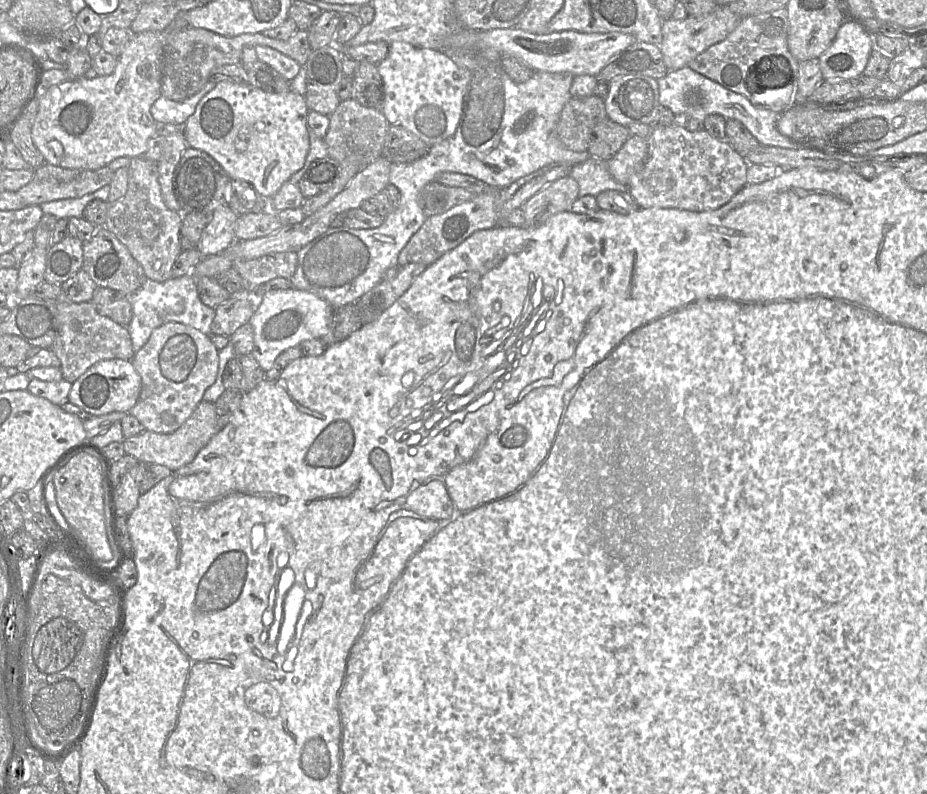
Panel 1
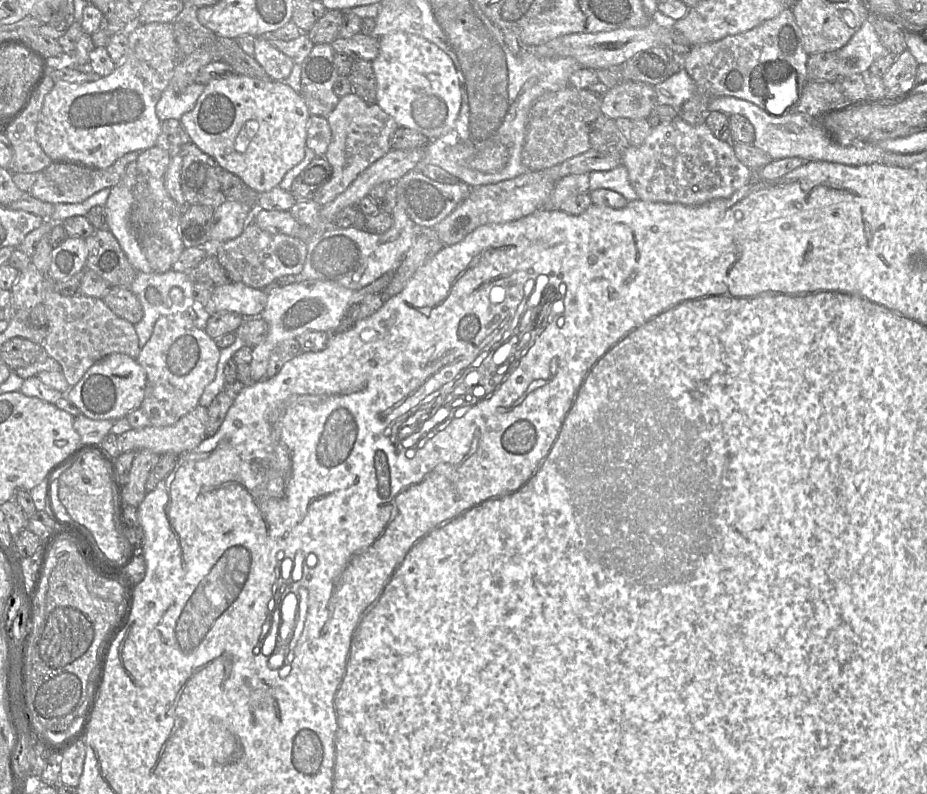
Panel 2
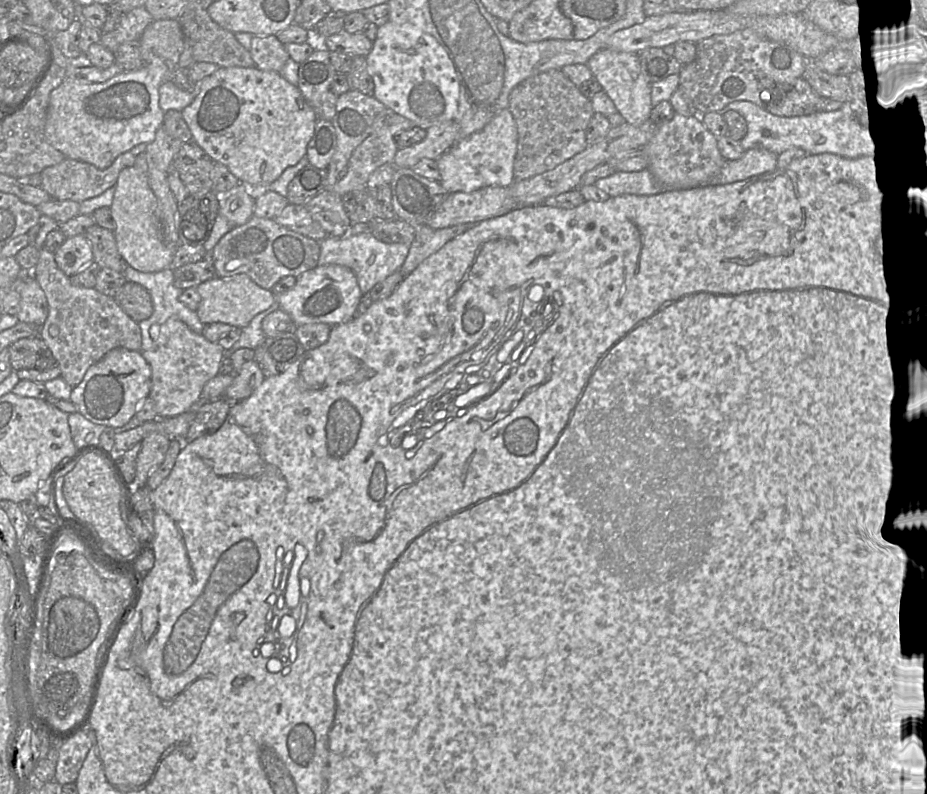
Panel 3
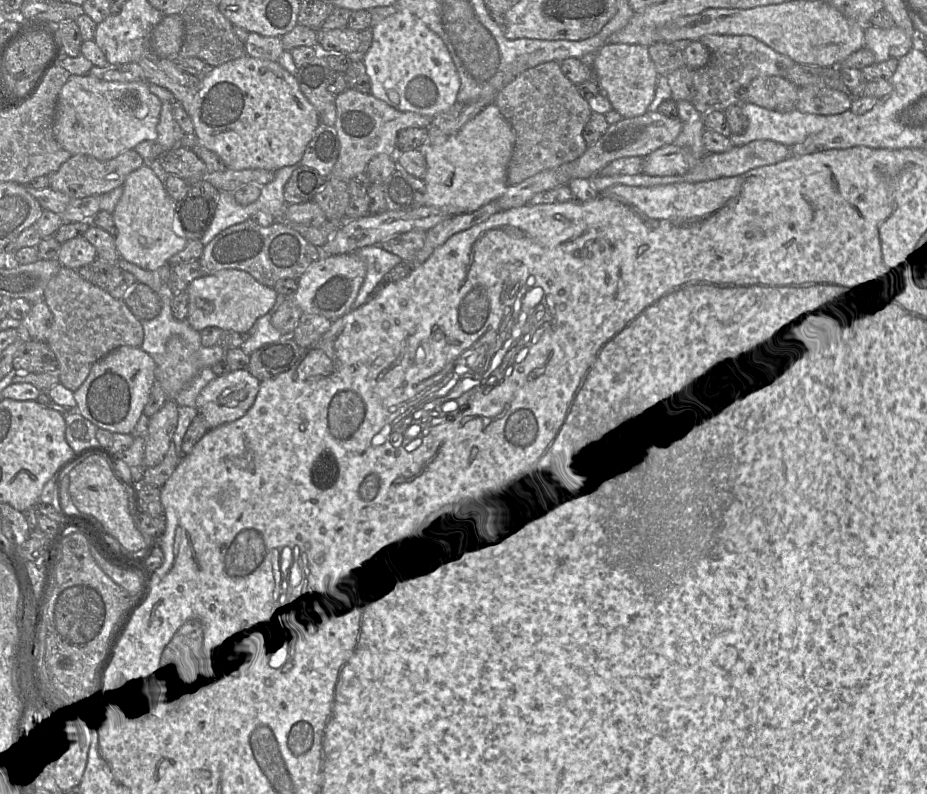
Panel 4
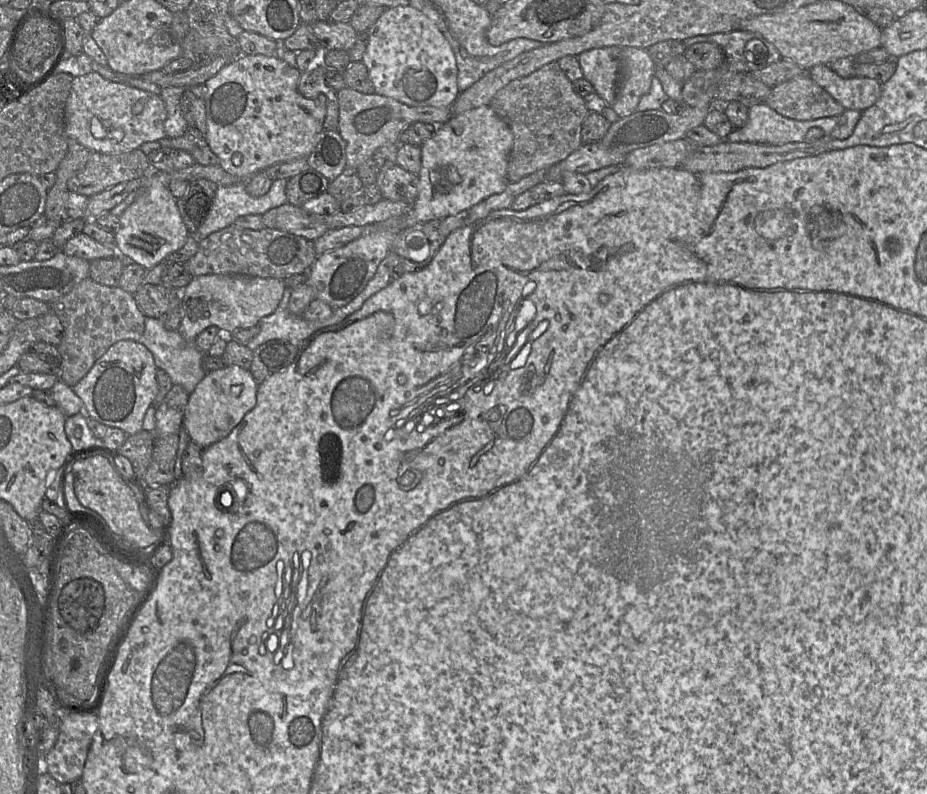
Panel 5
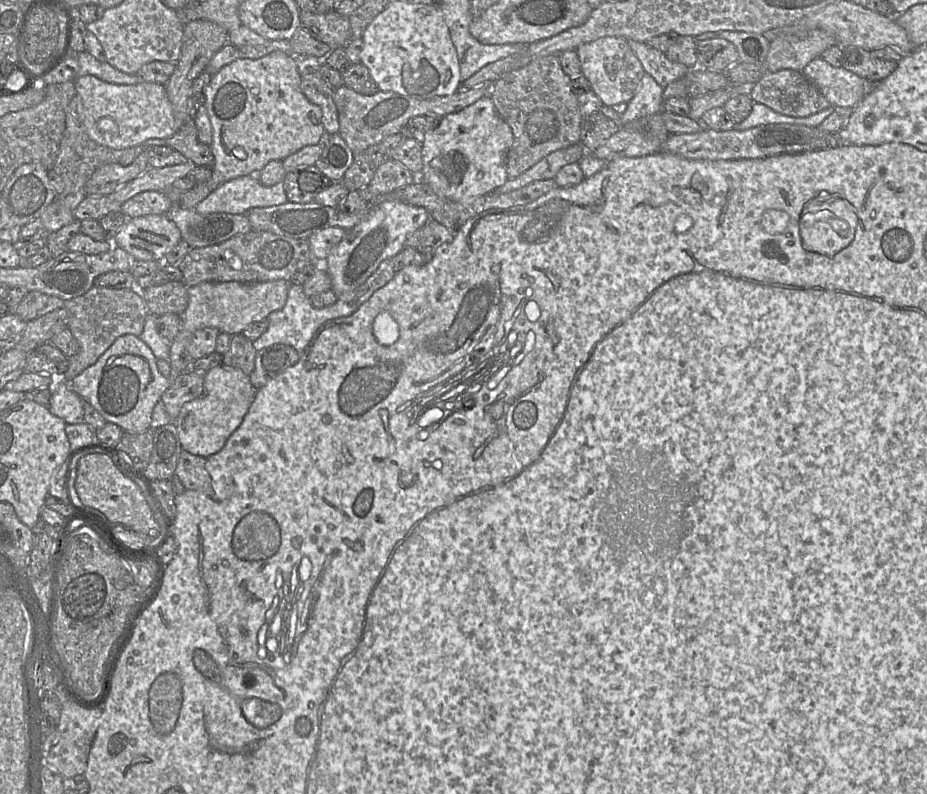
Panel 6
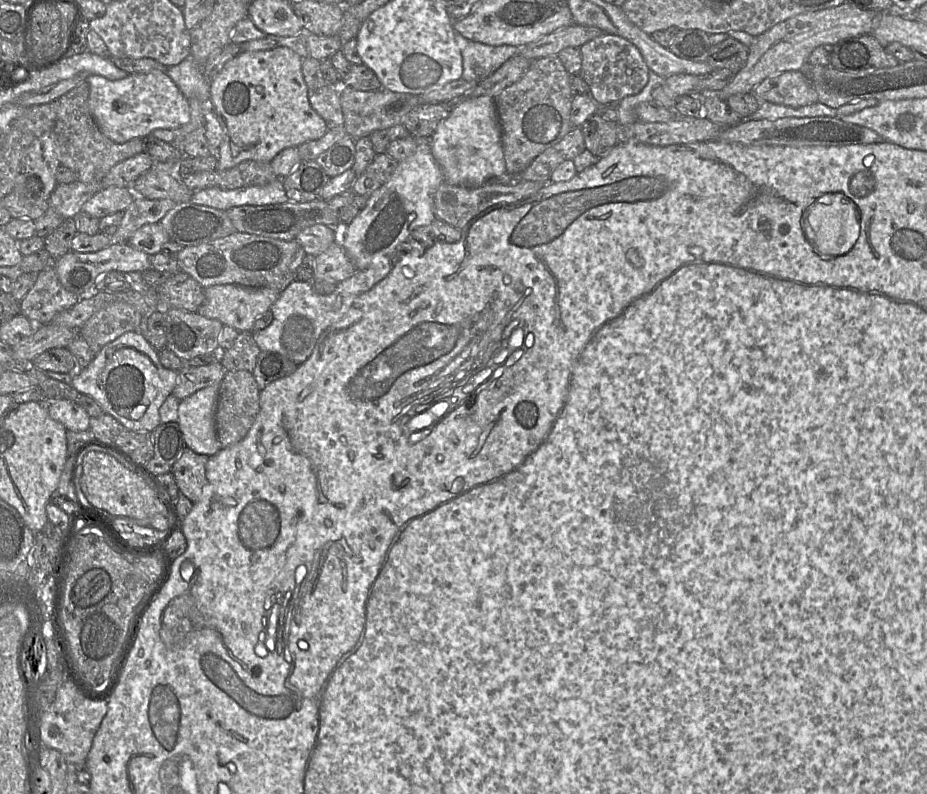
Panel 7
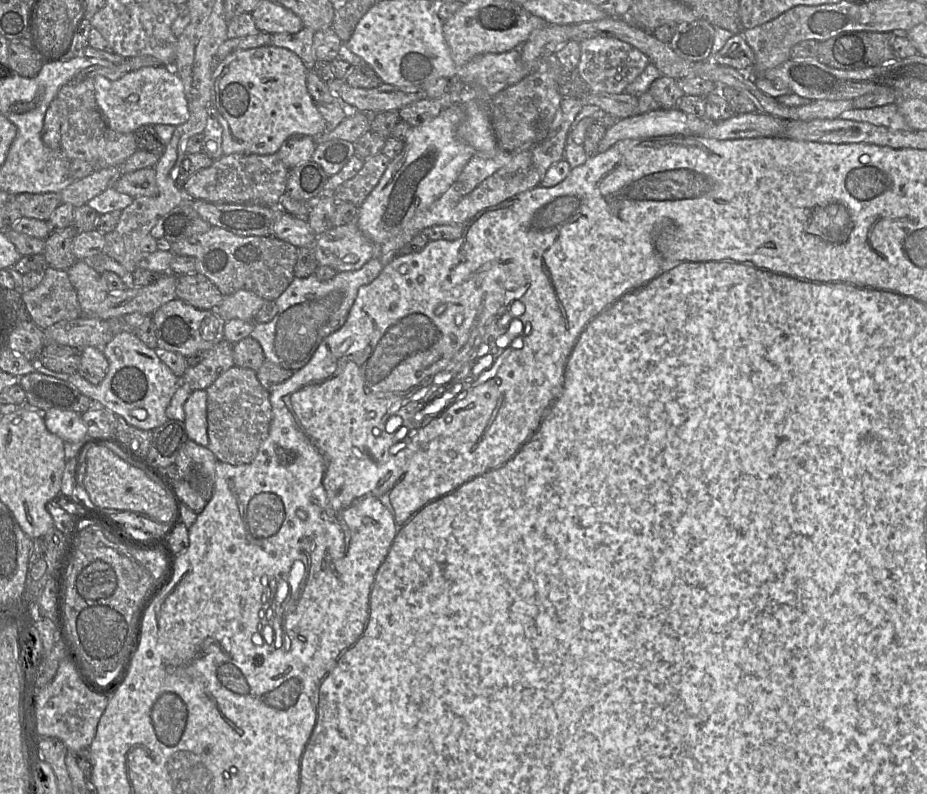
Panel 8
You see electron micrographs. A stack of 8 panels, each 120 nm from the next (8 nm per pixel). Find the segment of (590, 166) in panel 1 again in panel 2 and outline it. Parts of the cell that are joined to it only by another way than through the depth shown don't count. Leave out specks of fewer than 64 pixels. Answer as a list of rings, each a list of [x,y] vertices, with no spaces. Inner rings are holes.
[[[621,164],[608,171],[589,173],[589,191],[605,188],[621,194],[629,202],[638,200],[638,195],[631,185],[627,168]]]

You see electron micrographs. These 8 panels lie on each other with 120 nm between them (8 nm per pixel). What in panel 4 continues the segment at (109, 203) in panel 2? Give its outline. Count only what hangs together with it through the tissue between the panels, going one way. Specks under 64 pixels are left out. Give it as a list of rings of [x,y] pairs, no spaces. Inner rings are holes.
[[[149,165],[131,172],[122,187],[123,194],[112,213],[117,229],[117,251],[123,259],[142,269],[157,270],[166,265],[173,255],[182,251],[188,242],[174,230],[176,201]]]

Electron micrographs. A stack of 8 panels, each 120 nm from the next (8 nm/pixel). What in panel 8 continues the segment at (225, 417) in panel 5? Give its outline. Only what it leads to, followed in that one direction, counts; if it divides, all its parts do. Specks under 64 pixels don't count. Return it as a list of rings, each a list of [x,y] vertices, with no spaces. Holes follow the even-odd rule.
[[[194,390],[184,403],[184,425],[188,439],[199,445],[208,445],[207,433],[207,393]]]

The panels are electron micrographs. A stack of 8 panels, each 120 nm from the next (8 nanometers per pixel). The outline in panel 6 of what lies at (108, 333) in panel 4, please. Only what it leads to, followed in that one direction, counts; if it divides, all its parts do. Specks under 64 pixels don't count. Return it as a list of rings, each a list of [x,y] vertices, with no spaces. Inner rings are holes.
[[[93,285],[86,293],[70,300],[64,300],[63,308],[69,314],[68,328],[79,343],[79,352],[69,358],[69,366],[63,375],[63,379],[56,379],[64,380],[65,382],[72,381],[83,370],[93,365],[118,337],[126,334],[140,336],[144,328],[146,316],[149,313],[144,298],[136,287],[114,289]]]

